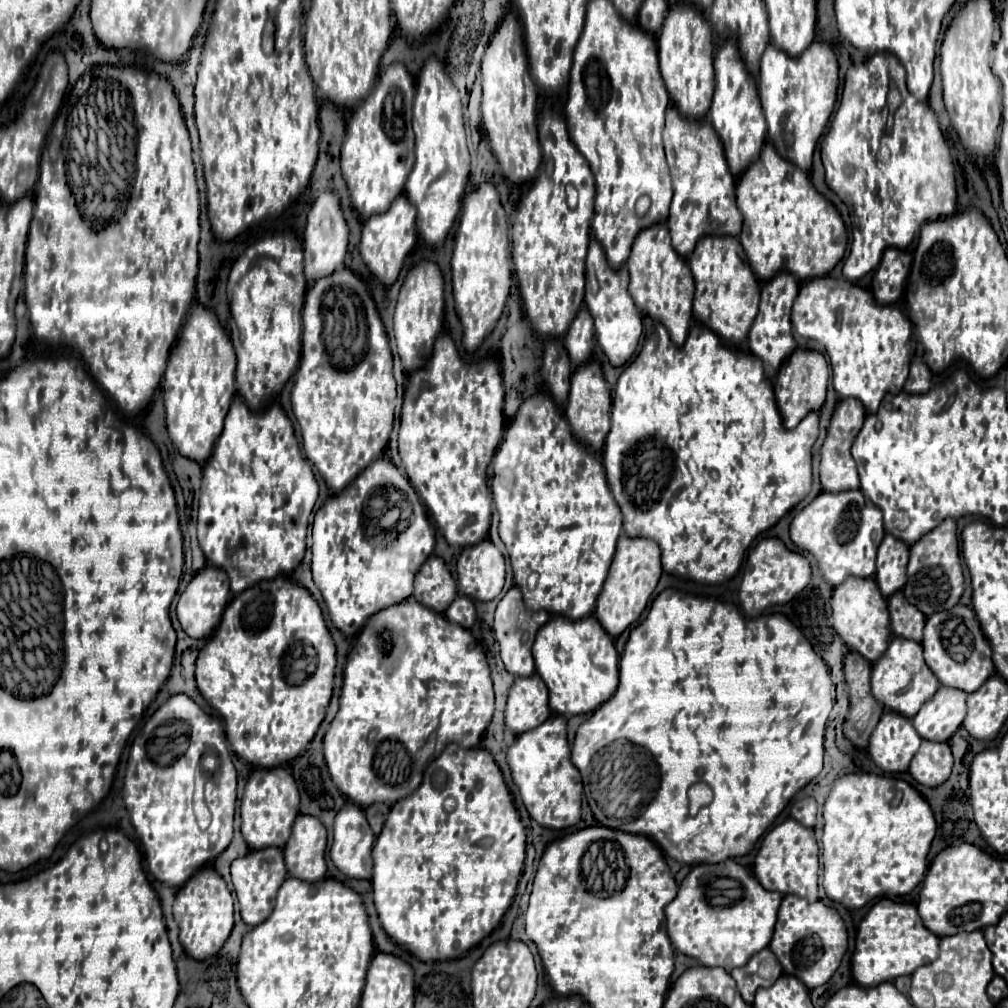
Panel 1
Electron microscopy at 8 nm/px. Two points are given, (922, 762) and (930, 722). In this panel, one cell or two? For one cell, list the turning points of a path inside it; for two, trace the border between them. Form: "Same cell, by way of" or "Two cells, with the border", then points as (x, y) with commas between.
Two cells, with the border (922, 740), (936, 741), (937, 743), (948, 743)

